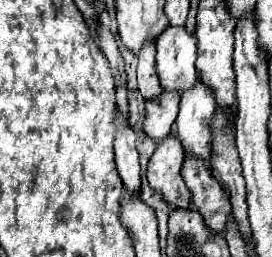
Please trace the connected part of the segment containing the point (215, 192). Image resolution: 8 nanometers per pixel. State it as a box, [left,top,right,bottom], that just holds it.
[182,159,230,235]

